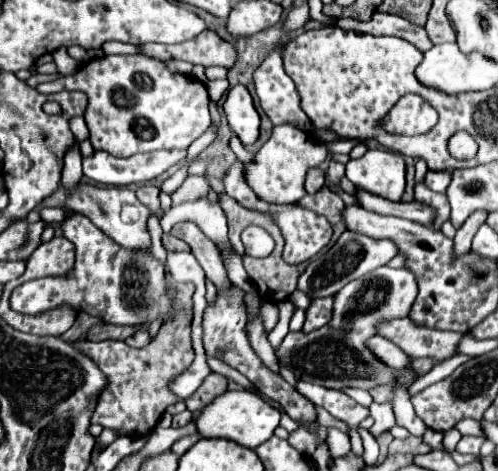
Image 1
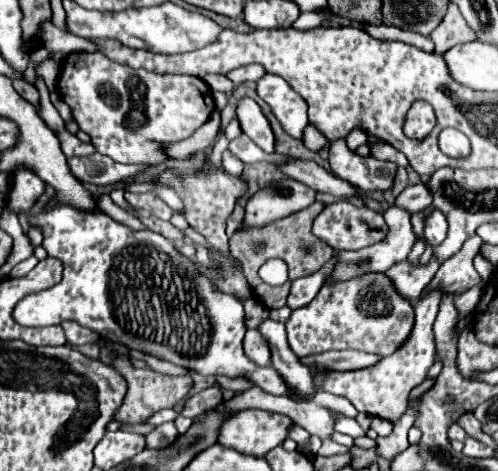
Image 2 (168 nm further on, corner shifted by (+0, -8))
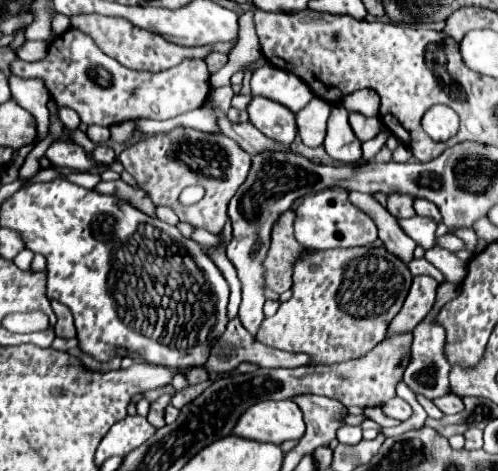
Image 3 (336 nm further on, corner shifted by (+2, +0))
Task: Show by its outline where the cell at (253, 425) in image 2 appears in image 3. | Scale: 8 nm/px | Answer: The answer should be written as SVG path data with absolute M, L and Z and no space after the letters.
M265 400L253 404L235 424L233 434L257 442L281 444L285 440L299 440L305 432L301 410L291 400Z

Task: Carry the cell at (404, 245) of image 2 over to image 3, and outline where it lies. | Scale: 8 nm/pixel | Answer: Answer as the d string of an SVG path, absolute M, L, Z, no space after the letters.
M413 216L407 220L397 220L403 228L403 232L413 238L419 246L423 246L425 250L435 246L435 228L437 224L433 220L427 220L423 216Z

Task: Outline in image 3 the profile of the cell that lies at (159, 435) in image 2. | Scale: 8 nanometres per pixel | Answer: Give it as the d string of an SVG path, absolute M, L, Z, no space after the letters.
M163 394L159 400L155 400L151 404L151 410L149 410L149 416L147 416L151 426L155 426L155 428L163 428L165 426L165 408L167 408L169 400L171 400L171 396Z

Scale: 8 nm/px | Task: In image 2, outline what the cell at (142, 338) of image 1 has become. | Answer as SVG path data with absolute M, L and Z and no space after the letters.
M129 349L128 354L134 359L144 360L151 369L163 374L180 376L189 373L187 369L181 366L177 366L169 361L161 360L160 358L145 354L143 352Z

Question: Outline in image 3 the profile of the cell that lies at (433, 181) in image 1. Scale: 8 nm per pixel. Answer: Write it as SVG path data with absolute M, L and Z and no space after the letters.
M389 194L387 196L387 204L389 204L389 212L397 218L411 218L415 216L413 212L413 196L409 194Z

